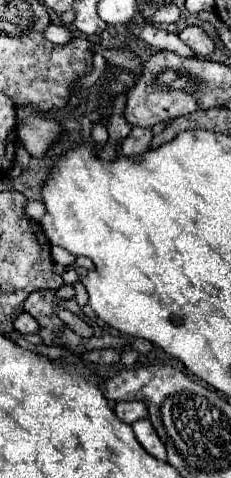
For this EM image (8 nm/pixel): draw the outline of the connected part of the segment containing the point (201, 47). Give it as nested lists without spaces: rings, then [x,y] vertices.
[[[189,26],[183,32],[179,32],[179,38],[199,56],[207,56],[215,50],[213,40],[205,34],[205,30],[201,26]]]

